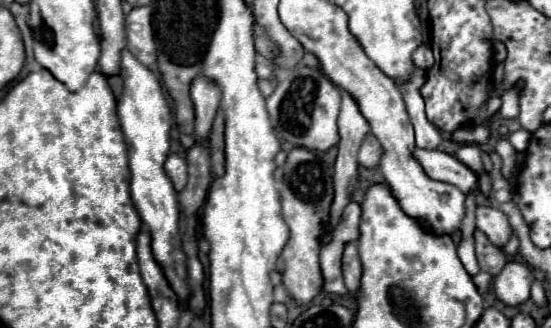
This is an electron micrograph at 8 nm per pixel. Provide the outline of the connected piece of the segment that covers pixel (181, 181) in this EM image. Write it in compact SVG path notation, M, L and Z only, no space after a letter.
M169 154L165 160L165 172L173 182L173 188L177 192L181 192L187 184L187 162L185 162L185 158L181 158L177 154Z

